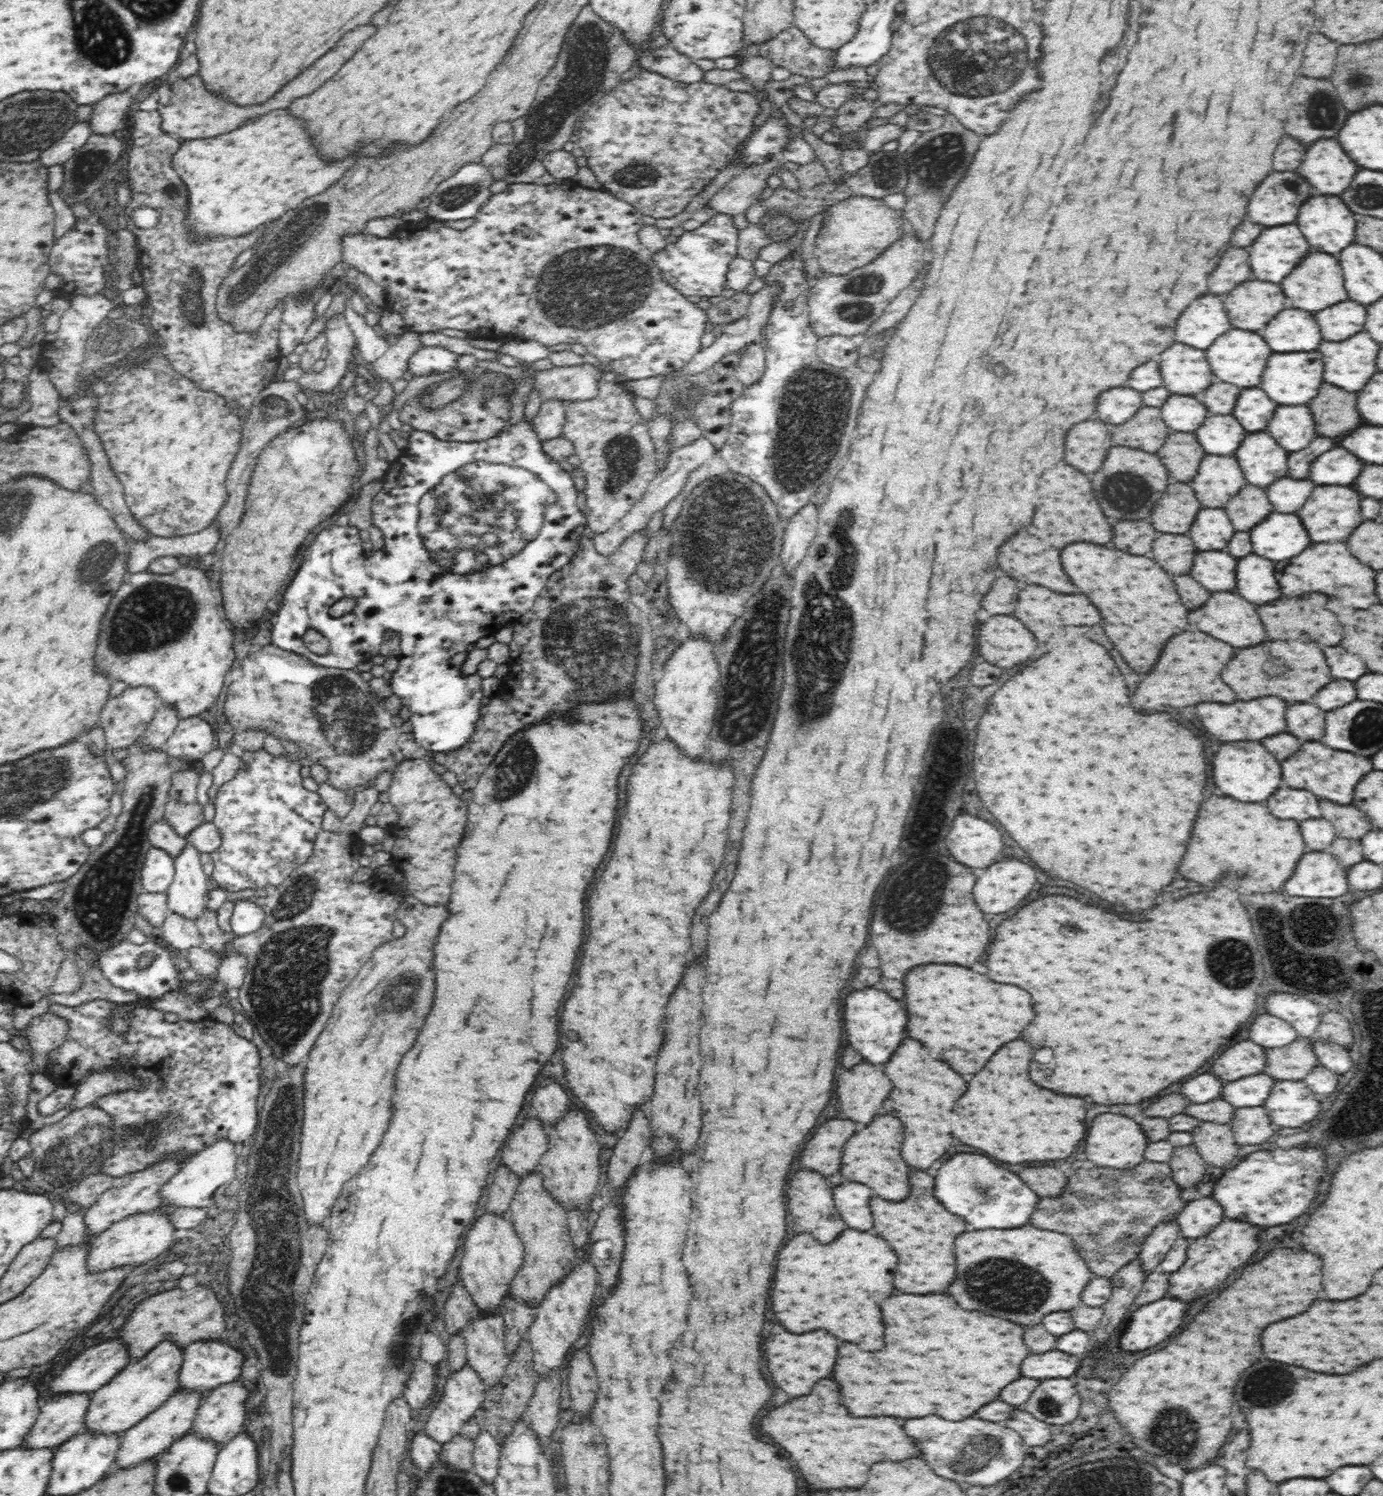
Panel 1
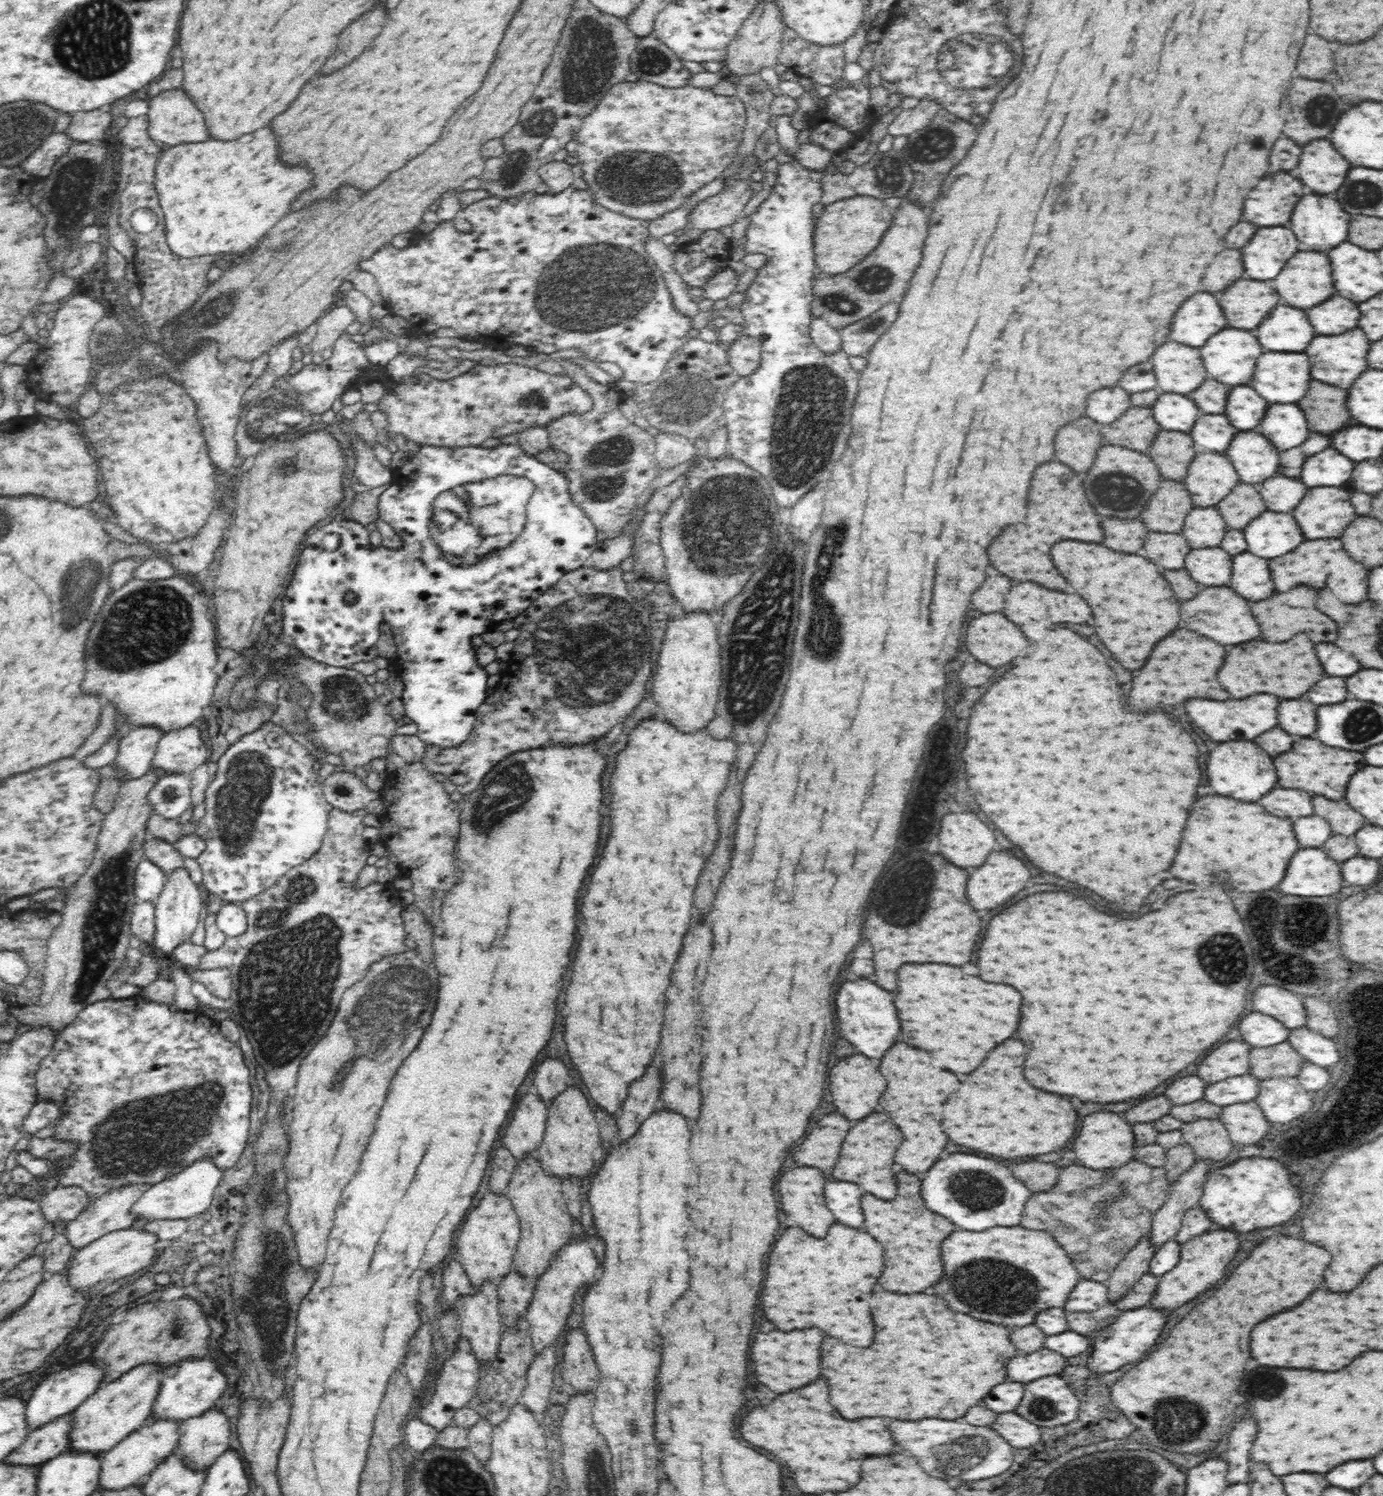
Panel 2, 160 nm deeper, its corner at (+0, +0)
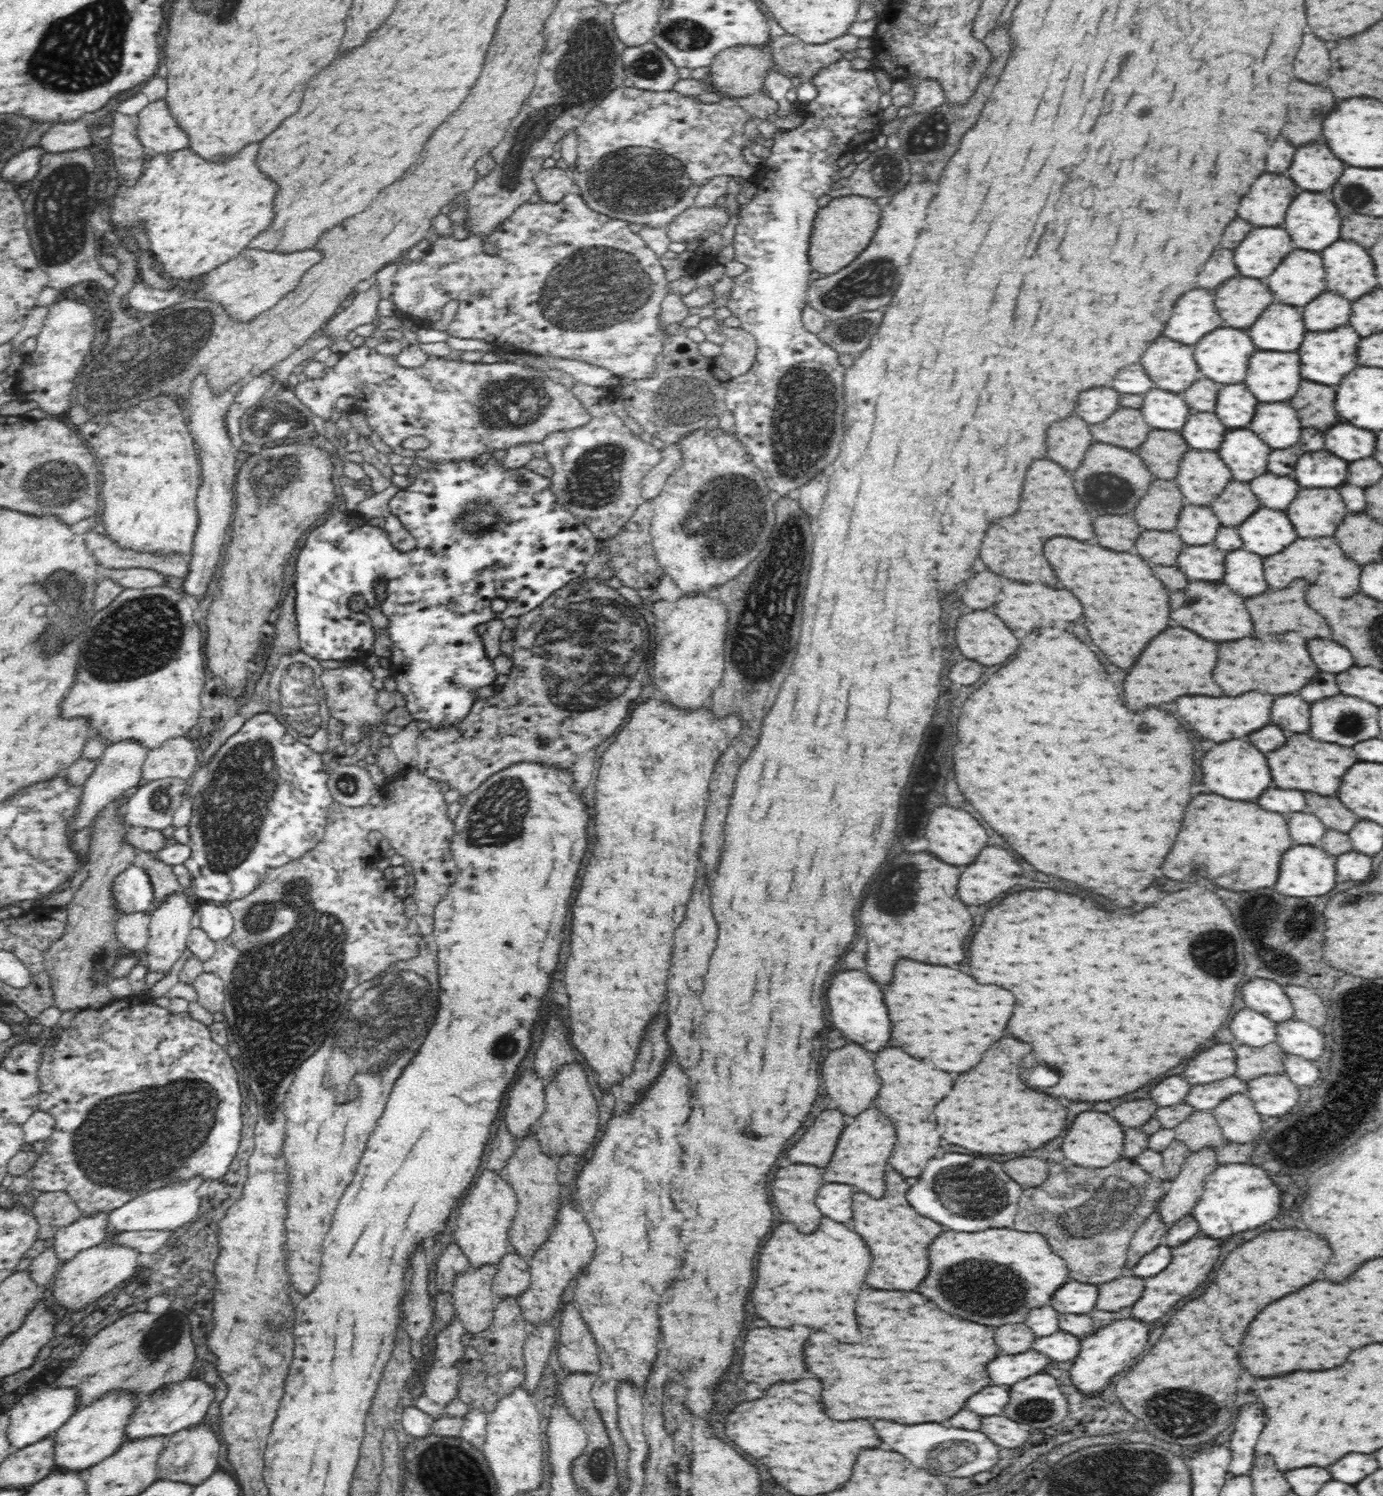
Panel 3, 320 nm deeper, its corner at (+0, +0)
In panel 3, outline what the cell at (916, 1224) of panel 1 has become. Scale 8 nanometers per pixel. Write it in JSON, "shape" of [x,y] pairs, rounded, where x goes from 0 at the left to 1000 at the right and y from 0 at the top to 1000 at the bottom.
{"shape":[[[641,783],[641,798],[638,801],[629,801],[622,797],[616,799],[616,818],[619,824],[622,824],[623,829],[626,829],[631,838],[635,840],[636,844],[629,846],[626,853],[626,858],[629,861],[644,861],[644,862],[661,862],[671,852],[671,832],[683,824],[680,818],[662,811],[655,803],[655,795],[658,794],[655,789],[649,783]]]}

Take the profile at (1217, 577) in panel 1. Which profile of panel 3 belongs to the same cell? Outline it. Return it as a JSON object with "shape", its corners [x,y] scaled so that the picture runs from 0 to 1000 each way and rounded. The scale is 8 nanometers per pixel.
{"shape":[[[877,363],[858,364],[852,372],[852,380],[860,388],[884,388],[886,383],[886,370],[886,368],[882,368]]]}

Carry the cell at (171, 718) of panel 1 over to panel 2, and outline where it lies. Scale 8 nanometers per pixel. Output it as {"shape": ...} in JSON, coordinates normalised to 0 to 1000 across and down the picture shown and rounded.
{"shape":[[[100,485],[87,495],[83,507],[87,521],[101,520],[108,515],[117,492],[119,490],[113,485]]]}

